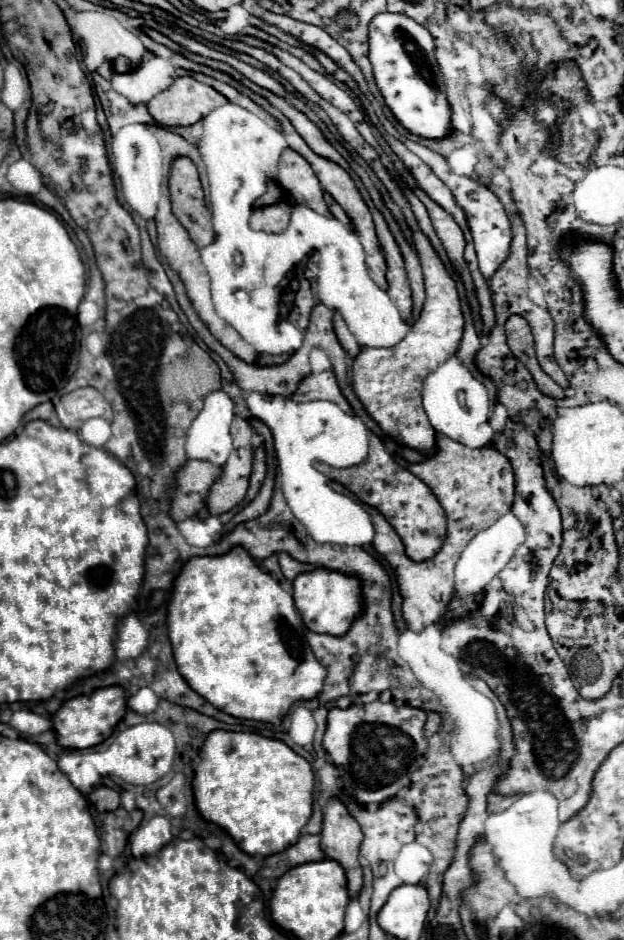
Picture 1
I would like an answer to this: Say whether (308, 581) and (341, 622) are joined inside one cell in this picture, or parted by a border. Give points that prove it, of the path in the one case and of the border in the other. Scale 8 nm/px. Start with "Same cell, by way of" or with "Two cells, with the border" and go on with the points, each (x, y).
Same cell, by way of (329, 607)

